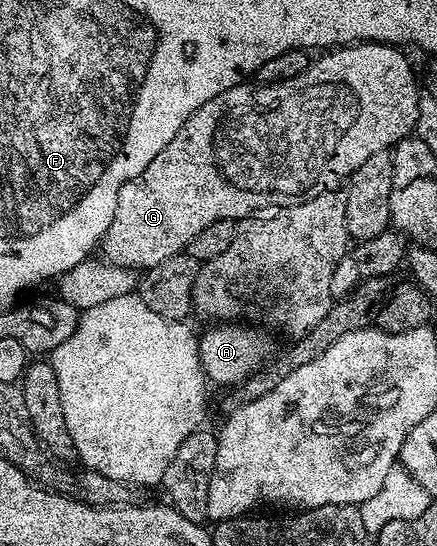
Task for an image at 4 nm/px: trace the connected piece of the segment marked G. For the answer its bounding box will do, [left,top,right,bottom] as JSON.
[100,42,420,270]

